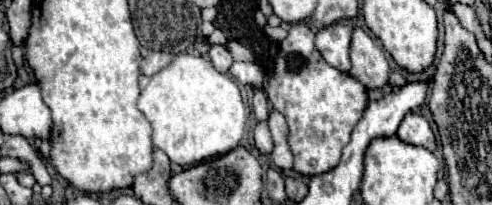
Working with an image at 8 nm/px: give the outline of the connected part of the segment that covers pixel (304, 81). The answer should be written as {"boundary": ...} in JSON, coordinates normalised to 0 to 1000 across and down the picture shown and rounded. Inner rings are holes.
{"boundary":[[[598,112],[585,180],[569,210],[569,317],[541,395],[537,434],[557,532],[581,571],[589,620],[589,727],[598,746],[598,824],[614,854],[650,854],[679,824],[691,785],[699,707],[724,620],[744,522],[748,463],[736,405],[707,356],[671,327],[638,229],[638,151],[622,112]],[[585,278],[606,288],[606,317],[585,317]]]}

